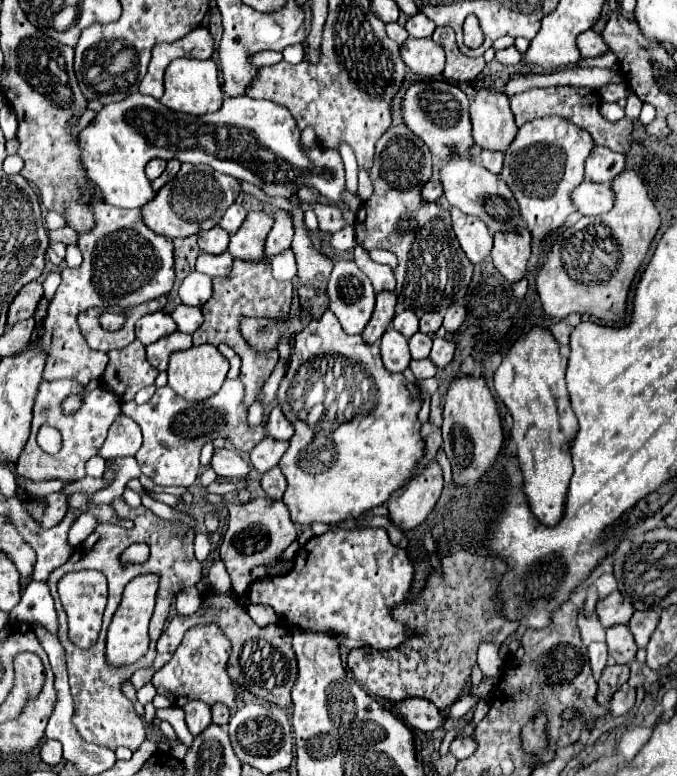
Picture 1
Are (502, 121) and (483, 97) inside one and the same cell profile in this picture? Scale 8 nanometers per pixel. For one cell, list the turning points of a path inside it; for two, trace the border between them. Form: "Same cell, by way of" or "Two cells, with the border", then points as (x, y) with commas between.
Same cell, by way of (484, 109)

